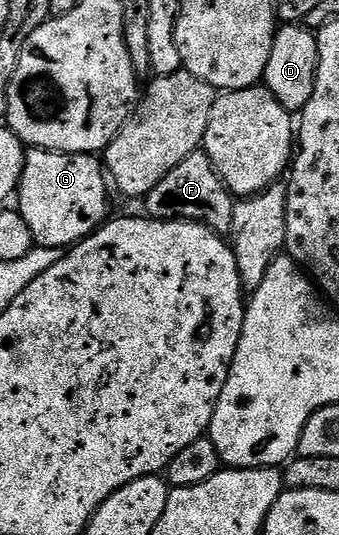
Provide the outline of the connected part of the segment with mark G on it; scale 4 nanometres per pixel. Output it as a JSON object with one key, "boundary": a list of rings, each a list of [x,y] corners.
{"boundary":[[[30,148],[26,152],[22,179],[18,181],[16,209],[32,228],[37,245],[62,250],[81,242],[107,221],[109,189],[107,171],[95,155]]]}

